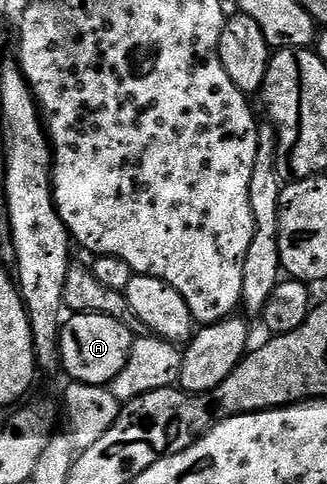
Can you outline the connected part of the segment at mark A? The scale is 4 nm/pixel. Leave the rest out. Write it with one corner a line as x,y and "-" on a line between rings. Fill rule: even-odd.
71,313
59,331
62,372
67,372
72,382
110,386
129,359
132,340
133,329
130,324
104,313

